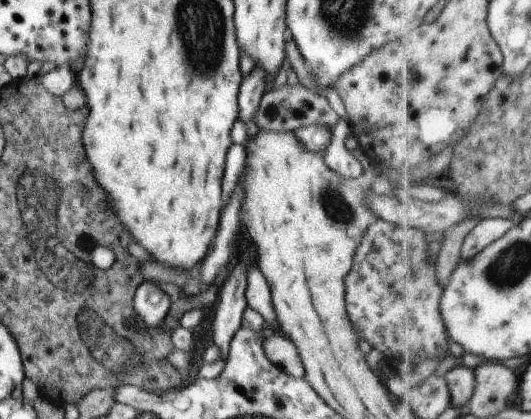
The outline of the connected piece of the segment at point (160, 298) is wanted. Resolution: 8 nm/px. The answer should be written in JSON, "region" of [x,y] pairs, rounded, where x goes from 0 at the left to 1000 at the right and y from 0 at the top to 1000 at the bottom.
{"region":[[[271,673],[260,683],[252,704],[252,745],[271,764],[275,783],[286,788],[311,764],[322,726],[322,709],[294,678]]]}

